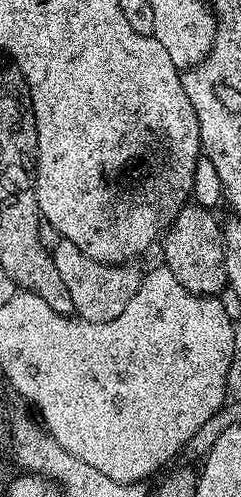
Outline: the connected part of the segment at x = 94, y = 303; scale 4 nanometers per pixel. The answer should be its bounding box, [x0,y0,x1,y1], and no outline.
[51,238,143,323]

